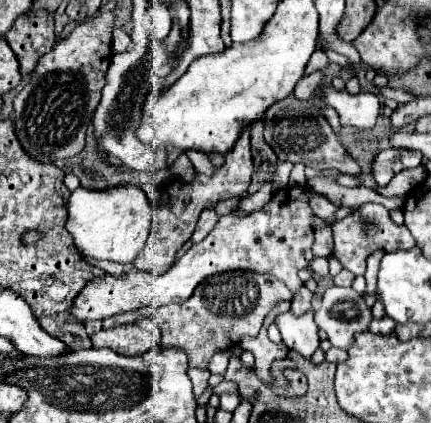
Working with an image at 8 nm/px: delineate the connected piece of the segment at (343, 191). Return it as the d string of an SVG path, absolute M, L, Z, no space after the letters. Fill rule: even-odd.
M319 176L307 181L308 187L314 192L319 192L336 206L359 206L367 202L377 202L383 204L389 211L395 208L401 209L404 200L400 198L385 198L379 192L359 186L359 188L345 188L335 184L330 177Z

